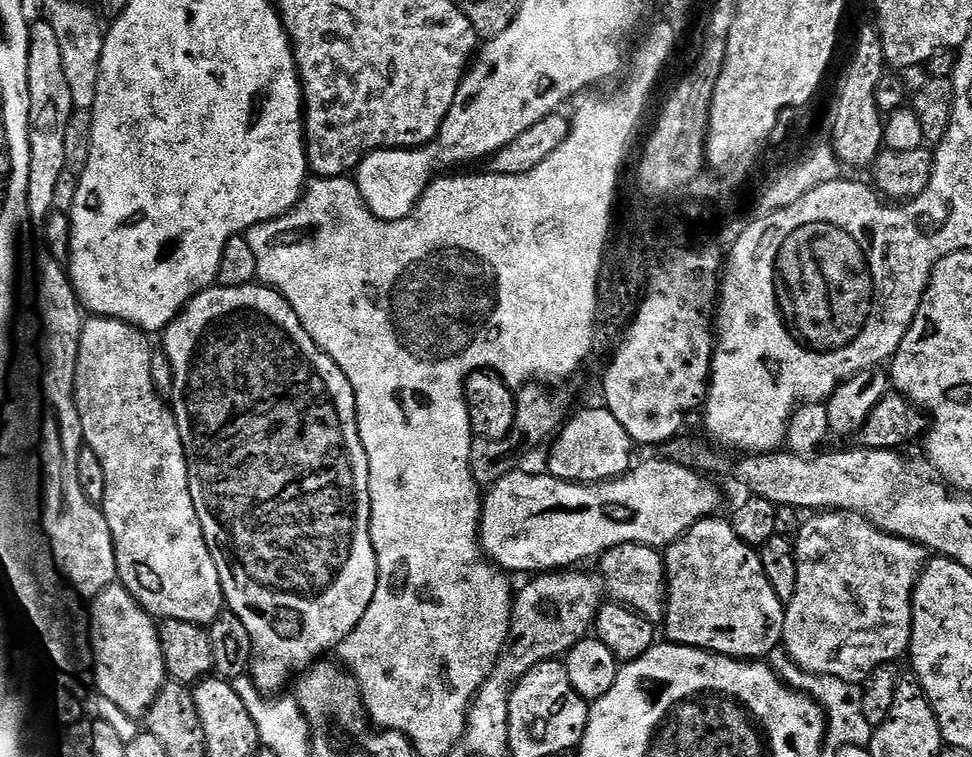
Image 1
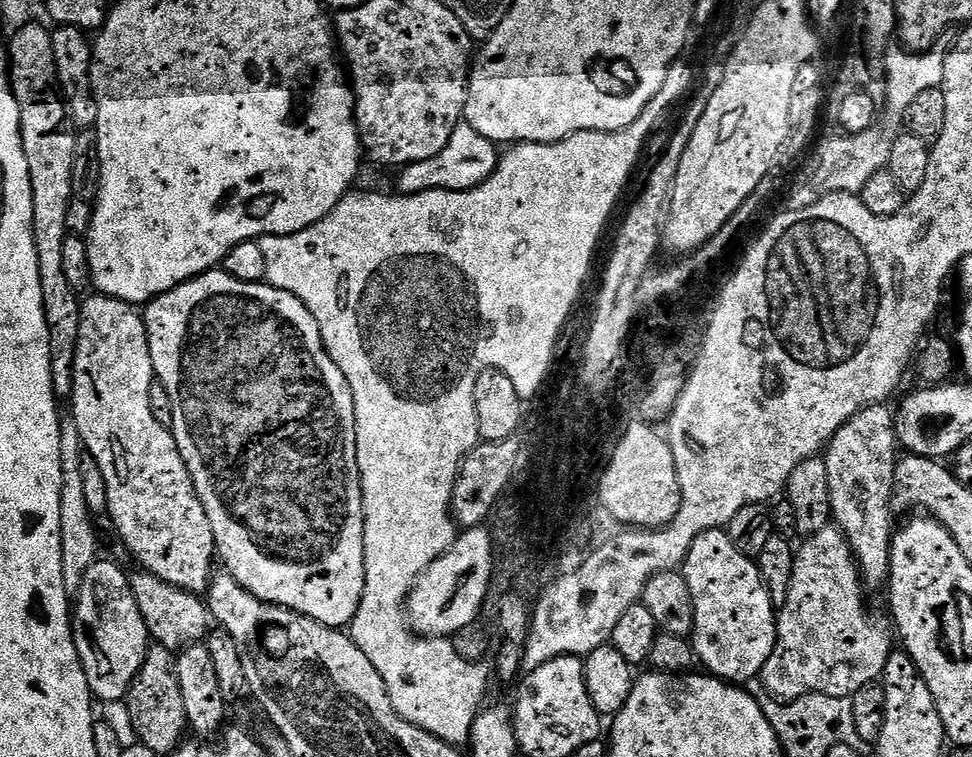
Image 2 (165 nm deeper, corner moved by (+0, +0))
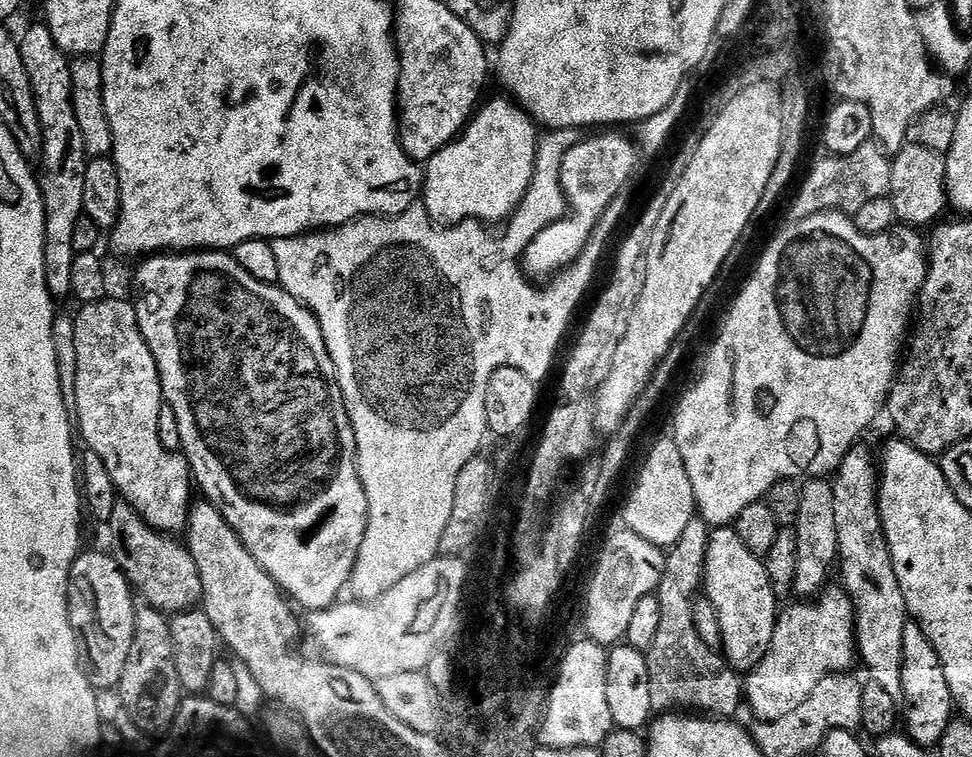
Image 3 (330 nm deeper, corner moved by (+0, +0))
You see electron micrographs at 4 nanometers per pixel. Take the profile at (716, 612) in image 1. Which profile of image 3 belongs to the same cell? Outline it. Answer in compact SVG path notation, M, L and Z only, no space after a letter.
M720 526L709 535L702 588L705 593L708 591L708 600L716 611L717 622L720 623L724 659L737 670L755 668L774 638L778 623L778 598L770 586L763 559L746 550L735 527Z

